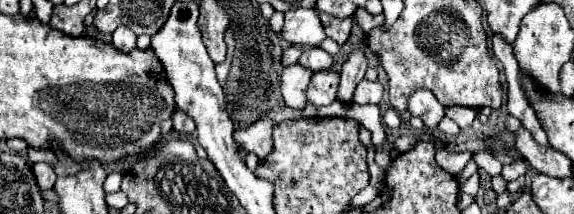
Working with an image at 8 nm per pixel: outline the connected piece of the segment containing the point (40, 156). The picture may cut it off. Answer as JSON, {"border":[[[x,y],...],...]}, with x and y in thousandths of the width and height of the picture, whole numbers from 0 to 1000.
{"border":[[[51,692],[51,748],[54,748],[54,757],[82,757],[82,766],[92,776],[96,720],[89,720],[85,701],[61,701],[61,692]]]}

